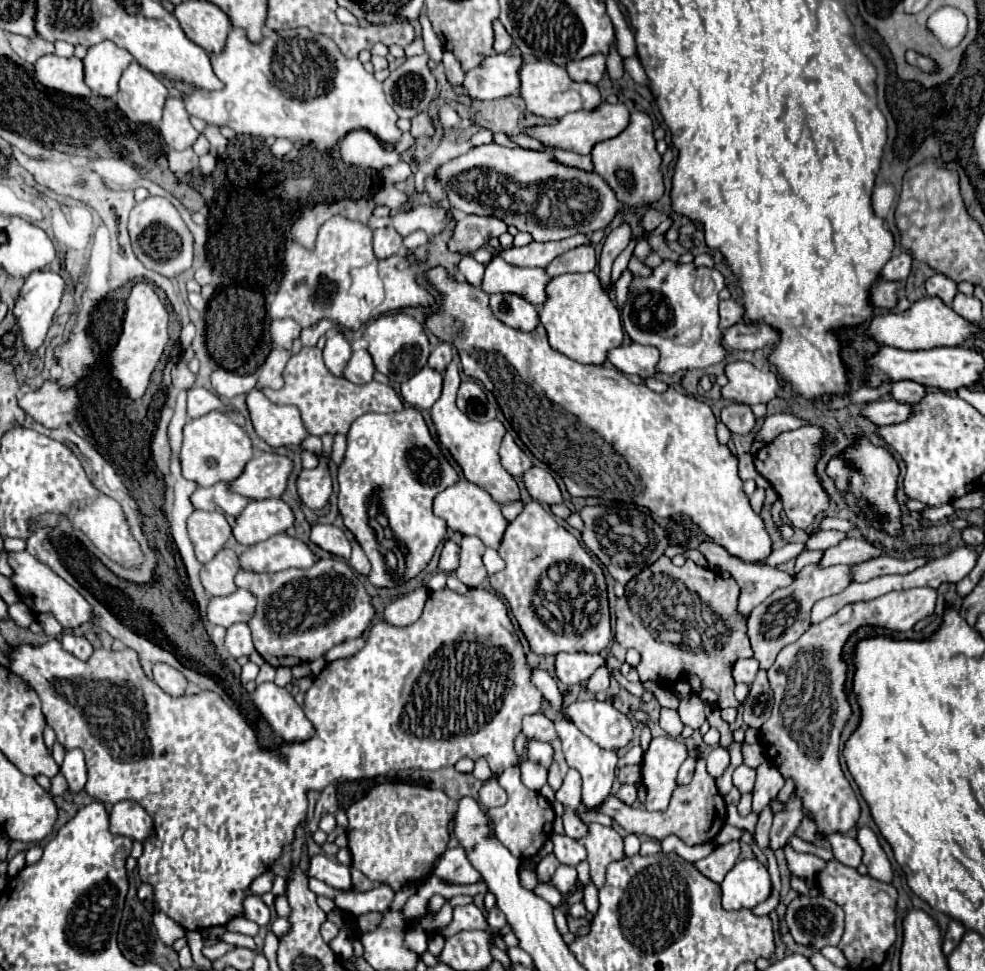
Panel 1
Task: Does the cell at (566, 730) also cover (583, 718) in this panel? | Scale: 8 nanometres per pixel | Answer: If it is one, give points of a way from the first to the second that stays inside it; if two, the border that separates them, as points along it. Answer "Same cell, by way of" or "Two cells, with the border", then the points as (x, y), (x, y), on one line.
Two cells, with the border (562, 717), (572, 721), (582, 733), (585, 733), (600, 747), (618, 752)

